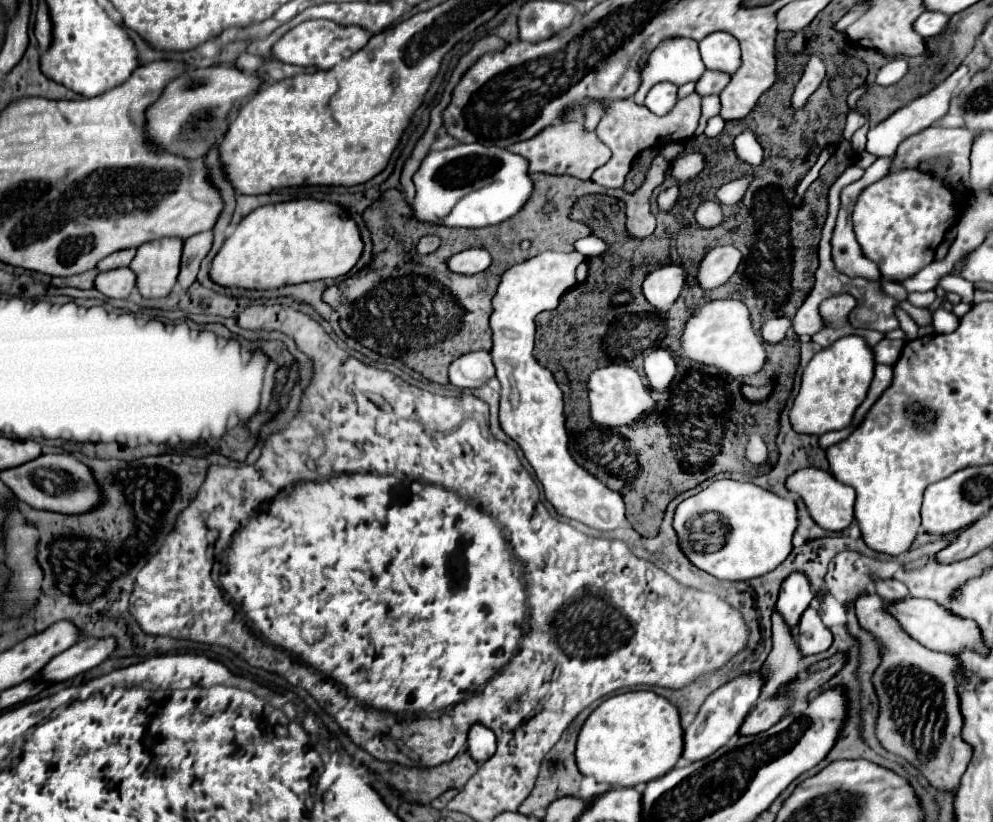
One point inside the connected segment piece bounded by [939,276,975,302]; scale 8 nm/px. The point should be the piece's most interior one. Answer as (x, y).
(957, 284)

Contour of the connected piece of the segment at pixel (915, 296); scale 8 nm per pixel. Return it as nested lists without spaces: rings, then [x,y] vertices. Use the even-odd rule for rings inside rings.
[[[913,292],[909,294],[909,302],[917,308],[927,308],[935,300],[935,292]]]

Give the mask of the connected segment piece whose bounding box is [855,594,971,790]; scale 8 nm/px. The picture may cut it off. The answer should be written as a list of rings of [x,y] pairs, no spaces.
[[[861,594],[855,600],[859,624],[883,644],[883,660],[873,674],[881,702],[877,738],[887,750],[909,760],[935,788],[953,790],[959,786],[971,760],[971,744],[965,744],[961,738],[963,716],[959,686],[965,682],[961,660],[959,656],[933,652],[917,644],[885,606],[877,594]]]

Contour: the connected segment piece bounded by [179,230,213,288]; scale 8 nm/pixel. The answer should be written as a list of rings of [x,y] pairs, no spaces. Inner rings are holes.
[[[213,230],[199,232],[197,236],[191,236],[185,240],[183,246],[183,258],[181,258],[181,272],[179,272],[179,286],[189,288],[199,272],[201,260],[209,254],[213,244]]]

